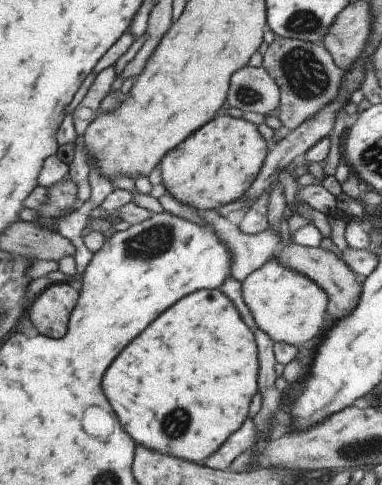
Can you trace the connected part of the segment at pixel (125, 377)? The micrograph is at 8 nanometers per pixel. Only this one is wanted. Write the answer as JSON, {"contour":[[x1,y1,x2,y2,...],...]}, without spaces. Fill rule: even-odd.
{"contour":[[196,290,193,294,177,300,173,306,169,306,165,312,161,312,161,316,157,316,157,320,153,320,153,324,149,324,141,334,137,334,119,354,111,361,109,368,105,370,103,378,101,378,101,390,107,398,107,402,111,404,121,428,129,434,129,438,139,447,149,448,150,451,159,454,169,454,178,459,204,465,205,461,223,442,225,438,235,432,241,422,247,416,247,406,253,398,253,394,257,392,257,350,254,342,253,329,248,328,241,320,235,306,231,300,220,292,215,290]]}

